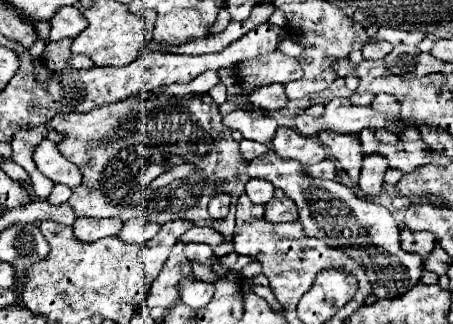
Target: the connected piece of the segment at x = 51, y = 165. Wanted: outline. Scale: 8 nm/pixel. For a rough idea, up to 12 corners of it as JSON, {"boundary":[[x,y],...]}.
{"boundary":[[44,140],[34,150],[36,168],[52,182],[76,188],[82,172],[58,146]]}

